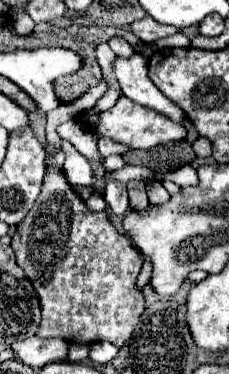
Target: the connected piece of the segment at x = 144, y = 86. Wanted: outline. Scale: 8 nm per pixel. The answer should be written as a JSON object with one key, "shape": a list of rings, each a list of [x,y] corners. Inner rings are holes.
{"shape":[[[133,54],[131,58],[117,58],[113,62],[113,70],[119,80],[121,92],[127,98],[131,98],[133,102],[137,102],[141,106],[161,112],[163,116],[167,116],[175,122],[185,120],[185,112],[181,108],[177,108],[169,98],[165,98],[157,90],[157,86],[149,80],[147,58],[143,58],[141,54]]]}

